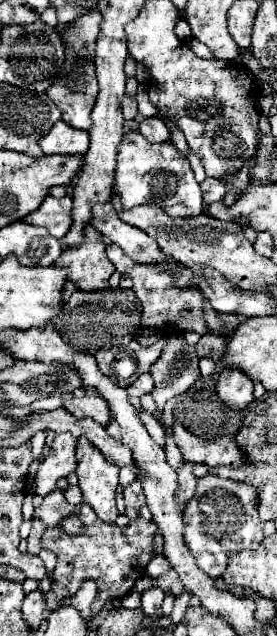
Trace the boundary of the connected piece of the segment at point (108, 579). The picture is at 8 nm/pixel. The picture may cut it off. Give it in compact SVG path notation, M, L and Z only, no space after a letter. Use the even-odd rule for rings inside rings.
M55 489L53 493L49 493L43 499L43 503L35 507L33 519L39 519L45 527L45 533L41 535L41 547L57 555L53 585L51 585L51 591L47 593L49 611L55 609L57 599L75 595L85 579L93 579L97 583L97 597L91 605L91 613L93 615L99 613L105 607L105 603L125 597L133 589L133 583L145 577L147 563L157 555L155 553L157 525L153 521L143 521L141 517L137 517L127 527L105 523L95 515L95 511L87 503L81 503L81 505L67 503L61 489ZM71 515L77 515L79 521L83 523L83 531L79 535L67 535L61 529L61 523Z

